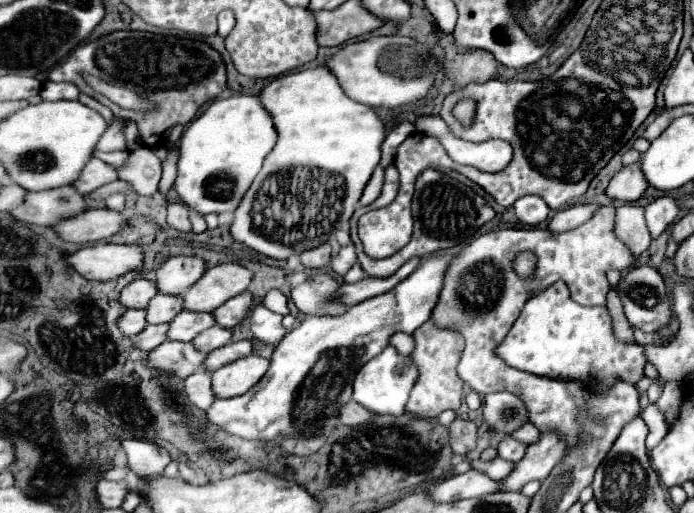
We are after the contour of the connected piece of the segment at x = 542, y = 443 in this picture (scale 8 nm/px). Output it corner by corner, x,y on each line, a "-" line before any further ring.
542,432
540,438
528,446
526,456
516,462
516,472
504,478
504,484
508,484
504,492
522,490
522,486
530,480
544,480
552,472
552,468
564,460
566,452
568,446
560,432

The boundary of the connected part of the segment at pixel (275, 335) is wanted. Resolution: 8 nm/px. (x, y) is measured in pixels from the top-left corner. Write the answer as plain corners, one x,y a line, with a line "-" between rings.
256,304
250,310
250,318
252,318
252,332
254,338
260,342
268,342
268,344
276,344
284,338
284,334
288,332
280,322
282,316
268,310
264,304

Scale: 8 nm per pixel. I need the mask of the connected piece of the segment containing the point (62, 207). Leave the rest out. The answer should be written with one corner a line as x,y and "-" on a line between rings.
72,186
28,192
24,204
14,208
10,216
20,222
36,224
36,226
52,226
62,218
76,216
86,210
86,198
78,194

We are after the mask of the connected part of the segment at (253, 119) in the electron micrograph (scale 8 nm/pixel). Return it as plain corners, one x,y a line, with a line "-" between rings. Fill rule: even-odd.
232,96
224,100
214,100
206,112
202,112
194,122
188,124
180,138
180,160
178,160
178,176
174,182
174,190
178,198
190,208
200,214
220,214
220,212
234,212
236,204
250,188
252,180
262,168
266,154
276,144
276,132
272,130
272,120
264,106
260,104
258,96

